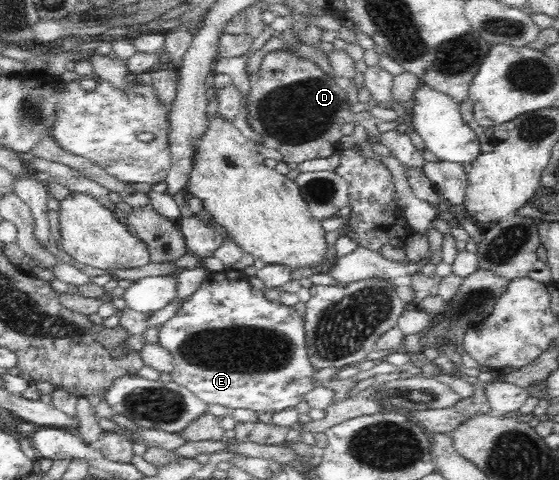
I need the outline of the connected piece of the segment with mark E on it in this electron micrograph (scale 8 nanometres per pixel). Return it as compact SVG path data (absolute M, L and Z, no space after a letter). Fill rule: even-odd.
M231 269L231 279L227 280L222 274L216 273L215 276L209 276L179 307L176 314L166 321L158 333L158 342L173 356L172 381L183 385L187 390L193 392L200 400L211 403L219 403L227 407L231 413L234 409L251 409L260 413L279 413L284 409L294 407L303 397L315 387L321 386L320 381L315 381L317 368L311 368L311 360L307 360L307 342L305 342L305 328L303 325L303 315L299 315L293 306L287 306L278 301L267 300L263 295L263 289L256 289L249 282L249 276L243 271L237 273L237 270Z

